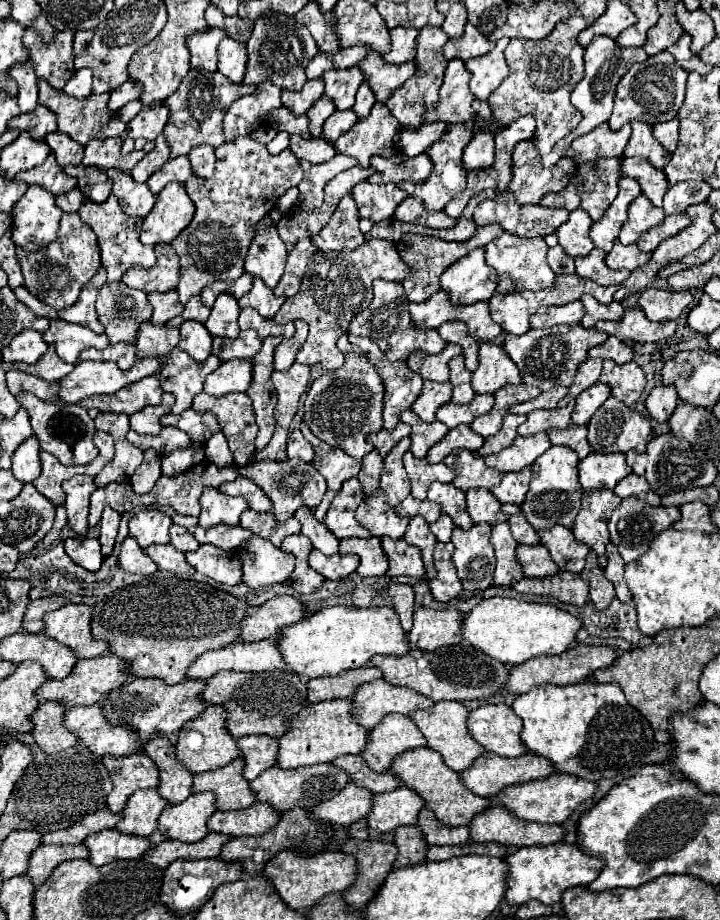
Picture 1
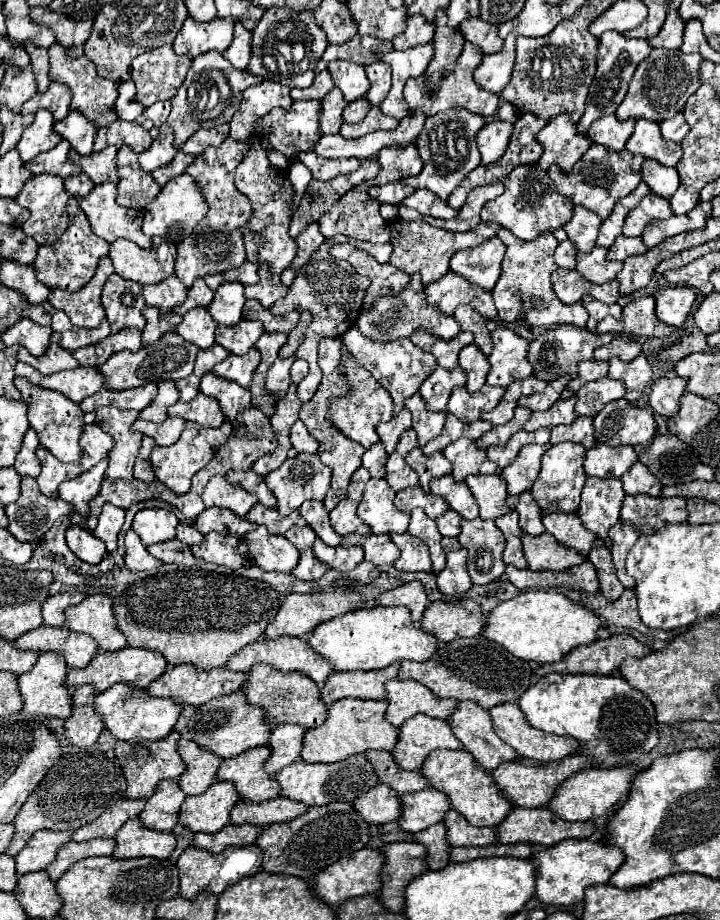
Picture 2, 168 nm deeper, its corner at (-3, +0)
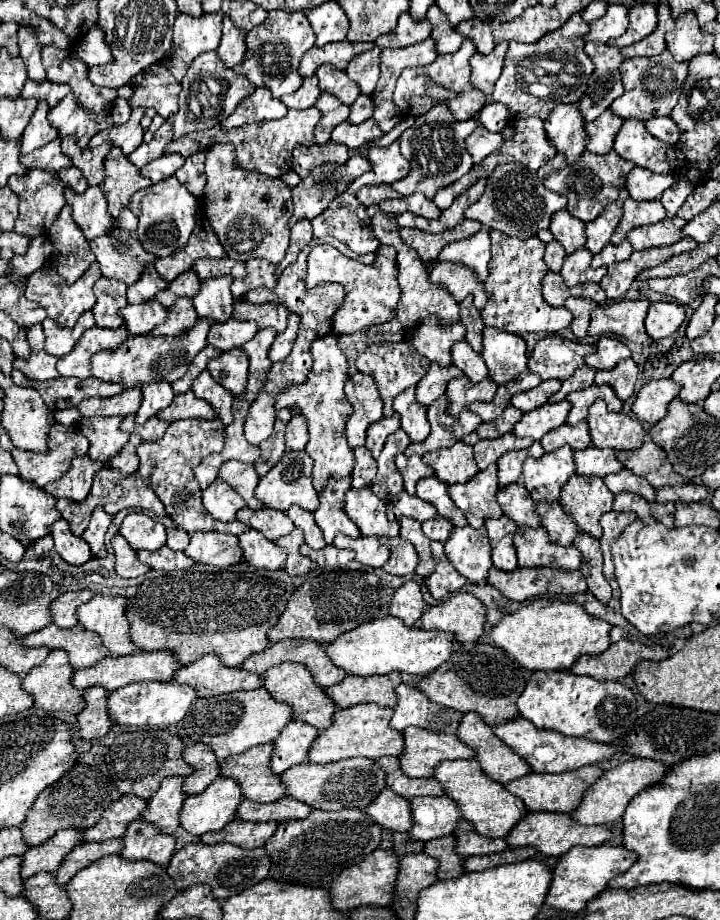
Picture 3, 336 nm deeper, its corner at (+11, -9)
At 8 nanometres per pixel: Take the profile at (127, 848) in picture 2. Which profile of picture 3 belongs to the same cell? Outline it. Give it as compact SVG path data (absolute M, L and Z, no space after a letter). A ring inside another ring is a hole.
M137 819L129 825L129 831L125 833L123 841L125 847L121 855L131 861L147 859L167 867L175 851L175 837L161 833L159 827L153 827L153 823L147 823L143 819Z

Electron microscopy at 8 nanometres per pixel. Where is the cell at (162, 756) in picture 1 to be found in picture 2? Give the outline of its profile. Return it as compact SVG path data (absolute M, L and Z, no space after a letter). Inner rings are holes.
M179 738L177 752L185 764L183 776L179 776L179 788L187 796L203 794L217 778L215 770L219 768L221 760L215 758L215 754L207 754L205 750L199 750L195 742Z

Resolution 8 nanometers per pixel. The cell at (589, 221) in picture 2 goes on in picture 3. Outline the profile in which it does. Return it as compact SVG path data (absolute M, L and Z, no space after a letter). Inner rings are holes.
M567 209L557 211L551 217L549 229L567 253L573 253L573 251L577 251L579 247L585 245L585 223L577 217L573 217Z

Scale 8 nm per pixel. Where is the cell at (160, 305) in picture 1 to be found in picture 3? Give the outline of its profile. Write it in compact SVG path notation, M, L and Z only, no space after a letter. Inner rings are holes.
M149 263L149 265L145 265L141 277L133 285L129 285L127 299L129 299L129 303L143 303L143 301L155 297L155 293L165 287L169 287L169 283L165 279L161 279L157 275L153 263Z

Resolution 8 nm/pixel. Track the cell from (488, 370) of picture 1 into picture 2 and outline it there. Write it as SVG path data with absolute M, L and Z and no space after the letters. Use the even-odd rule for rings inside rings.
M497 326L491 332L493 340L493 352L487 358L489 360L489 374L487 384L489 386L501 386L507 388L515 380L525 380L531 376L531 364L527 362L527 346L529 342L521 336L517 336L513 330Z

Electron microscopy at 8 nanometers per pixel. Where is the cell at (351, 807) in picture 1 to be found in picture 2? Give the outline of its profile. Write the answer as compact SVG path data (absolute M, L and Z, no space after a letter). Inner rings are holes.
M377 784L357 800L351 802L353 810L365 820L374 825L393 822L399 818L399 796L395 790L387 788L387 784Z

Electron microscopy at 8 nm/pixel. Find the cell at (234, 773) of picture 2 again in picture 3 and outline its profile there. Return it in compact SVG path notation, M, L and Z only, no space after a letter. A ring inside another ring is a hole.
M273 743L257 745L241 755L233 755L221 763L221 775L239 779L247 799L269 803L285 797L285 785L279 775L271 771Z

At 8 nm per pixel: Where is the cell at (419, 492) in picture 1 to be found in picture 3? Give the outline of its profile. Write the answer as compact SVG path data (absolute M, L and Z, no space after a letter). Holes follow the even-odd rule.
M397 455L395 463L397 463L399 473L401 473L403 479L405 479L405 491L407 491L409 495L415 495L415 485L417 485L419 479L429 477L429 475L433 473L433 467L425 465L419 455L411 455L411 457Z

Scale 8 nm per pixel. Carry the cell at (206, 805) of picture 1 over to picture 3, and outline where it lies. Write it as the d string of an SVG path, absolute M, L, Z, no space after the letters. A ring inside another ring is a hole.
M219 775L203 793L191 795L185 801L185 807L181 809L181 827L187 829L193 835L219 831L237 817L237 807L241 805L241 801L243 801L243 793L241 793L239 783L235 779L231 779L231 777Z

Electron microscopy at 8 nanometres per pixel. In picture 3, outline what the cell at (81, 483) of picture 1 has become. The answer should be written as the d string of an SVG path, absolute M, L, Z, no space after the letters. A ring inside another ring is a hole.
M89 455L73 457L69 471L65 471L65 475L55 479L53 483L47 483L47 487L43 489L49 491L49 495L57 499L63 497L63 499L73 499L73 501L85 501L85 497L89 495L91 479L99 469L101 469L101 463L91 461Z

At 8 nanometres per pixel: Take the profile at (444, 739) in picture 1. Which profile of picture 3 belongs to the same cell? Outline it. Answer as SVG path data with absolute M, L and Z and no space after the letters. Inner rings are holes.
M467 713L457 729L457 737L463 743L473 745L477 751L477 761L481 769L499 783L511 783L531 773L527 761L517 755L511 747L507 747L495 733L493 727L487 725L479 713Z

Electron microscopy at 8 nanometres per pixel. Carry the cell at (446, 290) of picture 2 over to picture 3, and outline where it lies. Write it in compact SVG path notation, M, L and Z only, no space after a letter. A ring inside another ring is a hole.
M437 263L431 271L431 281L445 287L455 297L455 301L461 301L471 293L475 297L477 309L483 309L487 303L485 283L477 279L471 267L461 263Z

